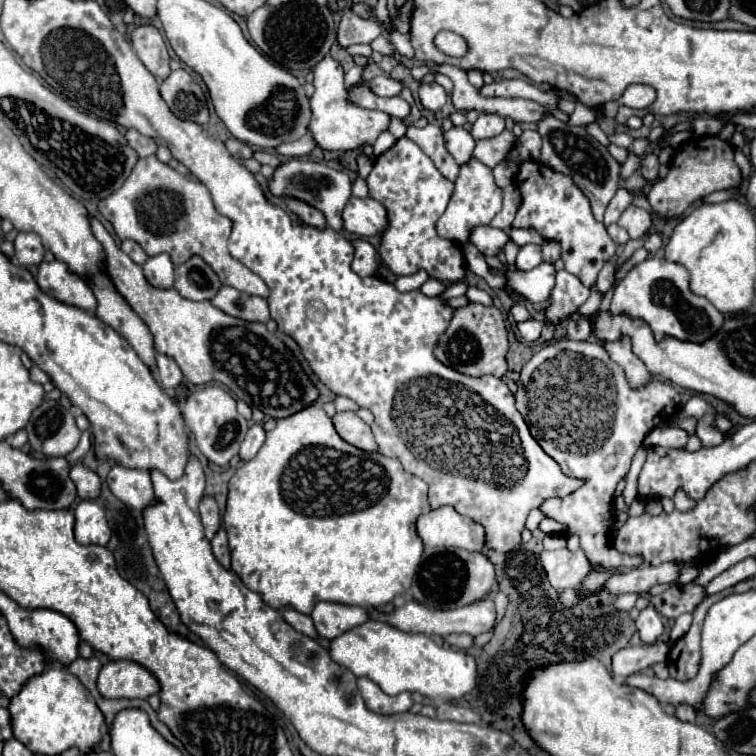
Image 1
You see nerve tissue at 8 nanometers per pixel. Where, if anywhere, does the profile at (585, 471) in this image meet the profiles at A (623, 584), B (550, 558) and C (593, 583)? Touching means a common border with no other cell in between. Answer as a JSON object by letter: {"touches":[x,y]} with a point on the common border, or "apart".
{"A":{"touches":[628,568]},"B":{"touches":[586,557]},"C":{"touches":[602,568]}}

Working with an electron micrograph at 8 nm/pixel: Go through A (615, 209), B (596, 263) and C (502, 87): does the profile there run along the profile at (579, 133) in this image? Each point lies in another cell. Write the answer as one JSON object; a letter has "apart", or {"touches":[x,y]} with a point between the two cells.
{"A":{"touches":[608,204]},"B":{"touches":[575,186]},"C":{"touches":[558,118]}}

